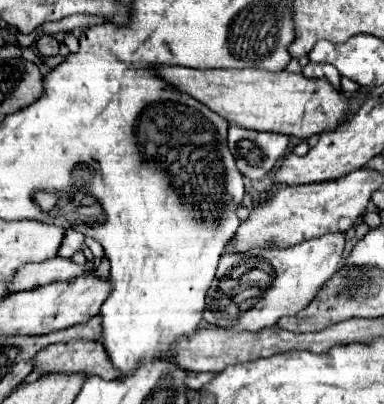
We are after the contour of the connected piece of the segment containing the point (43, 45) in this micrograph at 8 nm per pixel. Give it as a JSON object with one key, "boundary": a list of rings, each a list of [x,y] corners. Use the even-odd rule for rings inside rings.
{"boundary":[[[43,34],[43,36],[35,42],[35,46],[37,46],[37,50],[39,50],[39,54],[41,54],[43,58],[49,58],[49,56],[57,56],[57,54],[59,54],[59,42],[57,42],[53,36],[49,36],[49,34]]]}

